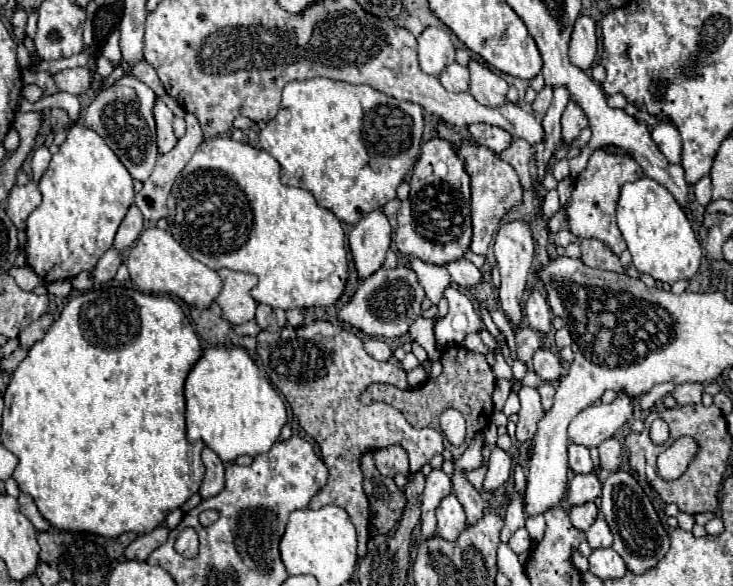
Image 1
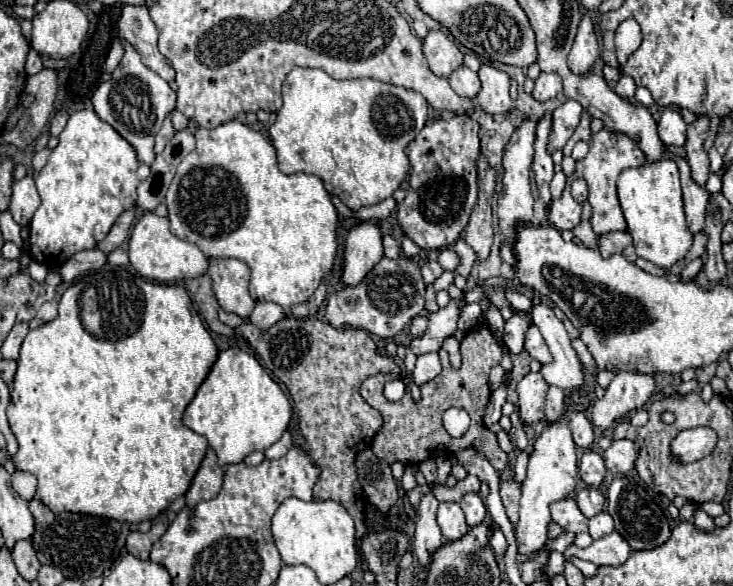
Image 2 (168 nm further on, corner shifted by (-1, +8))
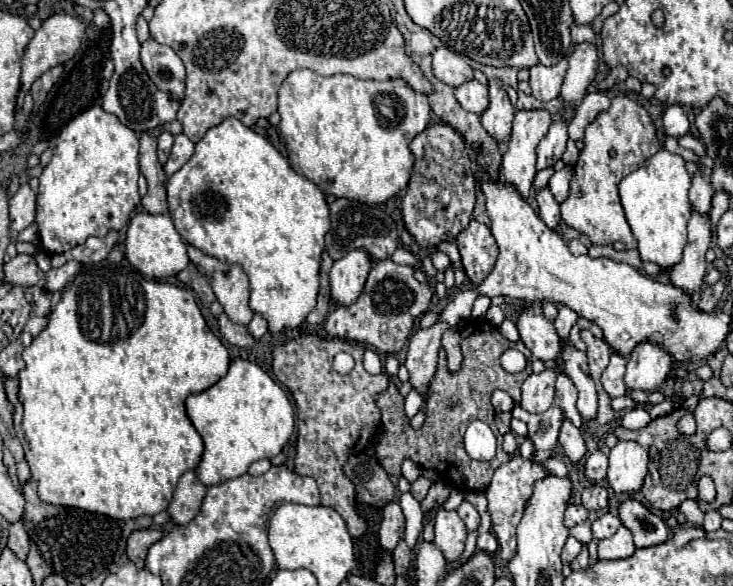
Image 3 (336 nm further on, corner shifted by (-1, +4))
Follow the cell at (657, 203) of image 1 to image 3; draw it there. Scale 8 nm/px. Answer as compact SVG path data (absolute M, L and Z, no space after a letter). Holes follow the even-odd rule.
M660 149L642 167L620 181L618 189L622 207L626 211L628 225L638 241L642 261L652 261L660 267L680 263L682 251L686 247L686 225L690 219L690 183L692 181L686 171L686 161L680 155L670 153L668 149Z

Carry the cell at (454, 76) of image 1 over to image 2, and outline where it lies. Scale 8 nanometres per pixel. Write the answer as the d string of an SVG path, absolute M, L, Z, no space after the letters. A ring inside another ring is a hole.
M466 65L454 69L450 73L450 77L448 77L448 83L462 97L472 97L474 99L478 95L478 91L480 91L478 75L474 71L470 71Z

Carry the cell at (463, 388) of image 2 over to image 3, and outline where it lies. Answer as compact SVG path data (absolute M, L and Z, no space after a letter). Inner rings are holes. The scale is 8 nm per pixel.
M486 319L466 321L466 325L460 327L460 349L464 353L462 367L456 373L450 373L448 363L446 363L446 353L444 353L444 349L440 349L438 369L436 369L434 379L430 381L430 387L426 393L426 421L424 421L422 429L418 429L418 431L414 431L410 427L410 421L404 415L404 398L400 395L395 383L390 381L388 391L384 391L378 397L378 407L382 409L384 433L376 447L376 455L388 475L400 475L400 465L404 459L412 459L422 469L432 469L438 475L442 475L442 479L450 487L472 489L472 491L474 489L484 491L488 487L494 471L510 459L510 455L506 451L502 451L502 447L500 447L502 435L496 429L492 429L494 435L498 437L498 451L496 451L494 459L474 461L464 451L464 431L476 419L486 421L490 427L494 427L494 407L490 407L490 395L494 389L500 387L502 379L512 377L502 371L500 361L498 361L502 351L506 351L510 347L520 349L528 359L526 369L520 373L520 383L522 383L532 373L532 353L524 347L524 343L522 341L510 343Z

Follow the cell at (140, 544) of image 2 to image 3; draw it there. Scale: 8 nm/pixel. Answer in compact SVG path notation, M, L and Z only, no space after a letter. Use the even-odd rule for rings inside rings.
M150 527L150 529L142 529L142 531L134 531L128 537L128 559L138 567L144 569L144 561L146 561L146 553L150 549L152 543L156 543L158 539L162 539L162 529L160 527Z

